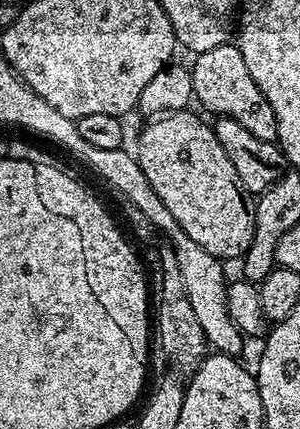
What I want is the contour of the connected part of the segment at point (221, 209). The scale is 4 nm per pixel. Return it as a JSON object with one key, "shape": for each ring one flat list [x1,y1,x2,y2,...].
{"shape":[[191,109,176,110,147,123,148,127,140,134,140,167,142,172,146,172,146,180,150,180,150,188,158,192,158,200,166,204,170,216,178,220,182,232,186,232,190,240,196,241,201,248,206,248,206,252,210,252,210,256,215,258,243,259,254,240,256,211,242,180,238,180,238,172,234,172,234,164,230,164,230,156,222,152,222,144,218,144,215,129,209,123,207,126,198,115,192,113]]}

